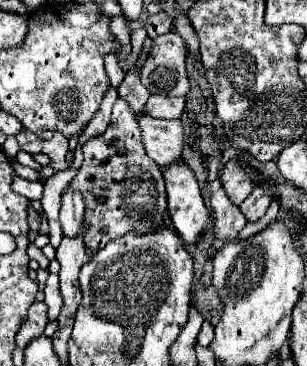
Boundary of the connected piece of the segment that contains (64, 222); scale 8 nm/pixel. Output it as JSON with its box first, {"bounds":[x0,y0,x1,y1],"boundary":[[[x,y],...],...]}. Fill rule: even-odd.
{"bounds":[59,187,85,237],"boundary":[[[65,187],[61,197],[61,213],[59,213],[63,235],[75,237],[79,233],[83,211],[85,211],[85,203],[81,201],[81,193],[73,193],[73,189]]]}

